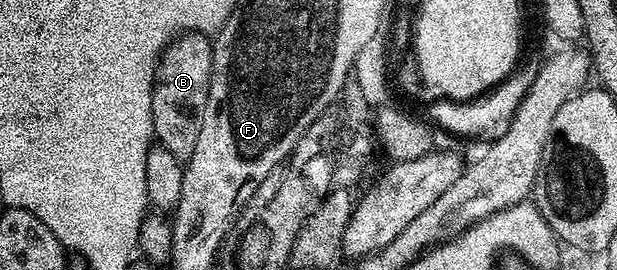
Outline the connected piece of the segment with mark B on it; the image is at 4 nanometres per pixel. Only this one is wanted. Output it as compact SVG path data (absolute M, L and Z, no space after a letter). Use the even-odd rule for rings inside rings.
M180 35L163 50L155 74L155 90L151 93L153 103L153 123L155 124L155 137L158 144L168 149L174 157L186 159L190 157L193 147L197 143L198 120L187 114L187 109L202 110L207 104L209 83L211 82L211 51L213 45L203 35Z

